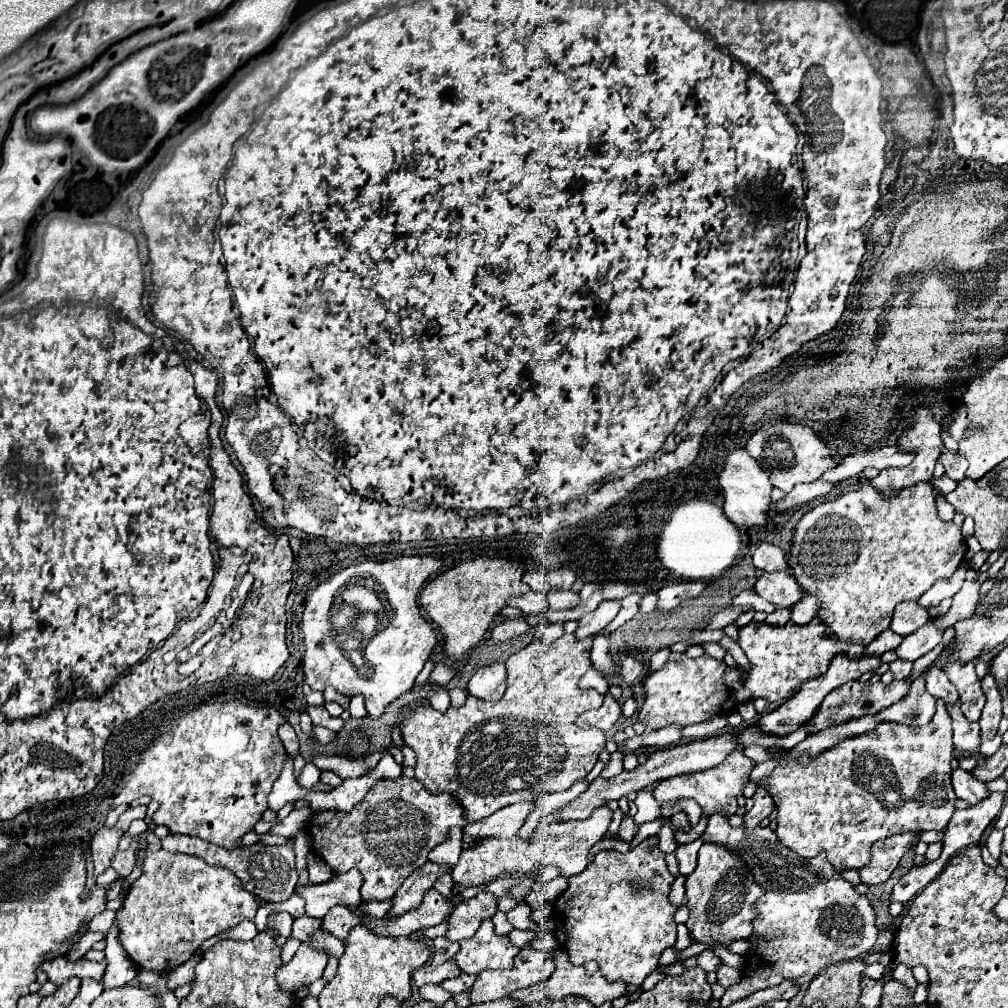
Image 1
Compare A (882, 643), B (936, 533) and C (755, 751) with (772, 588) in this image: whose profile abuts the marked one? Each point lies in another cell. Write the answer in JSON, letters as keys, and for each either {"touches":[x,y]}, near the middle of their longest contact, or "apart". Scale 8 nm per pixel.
{"A":"apart","B":{"touches":[797,582]},"C":"apart"}

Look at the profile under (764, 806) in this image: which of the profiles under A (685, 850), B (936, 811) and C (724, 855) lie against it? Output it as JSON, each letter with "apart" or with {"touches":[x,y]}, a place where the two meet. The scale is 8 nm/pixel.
{"A":"apart","B":{"touches":[771,798]},"C":"apart"}

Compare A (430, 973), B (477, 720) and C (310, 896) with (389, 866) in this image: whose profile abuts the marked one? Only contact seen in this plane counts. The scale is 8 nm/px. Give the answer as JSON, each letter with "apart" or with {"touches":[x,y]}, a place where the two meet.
{"A":"apart","B":{"touches":[445,792]},"C":{"touches":[361,878]}}

